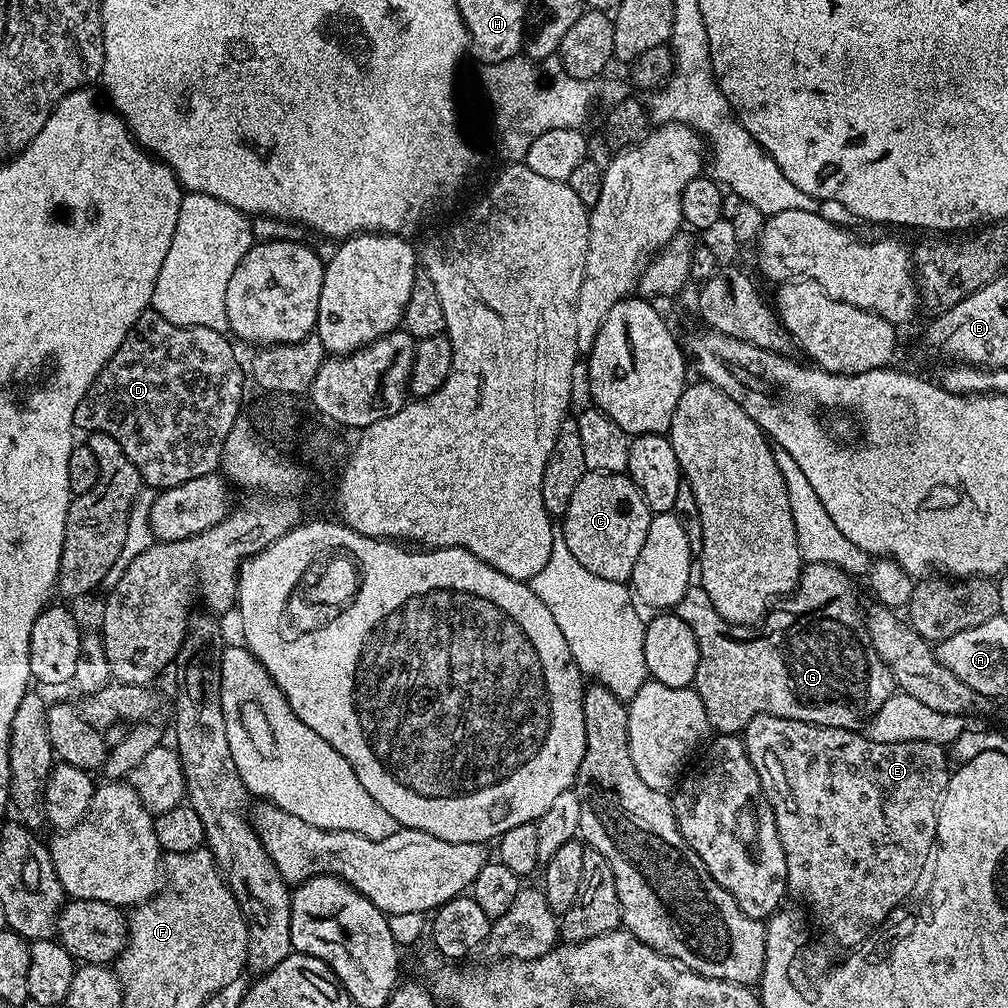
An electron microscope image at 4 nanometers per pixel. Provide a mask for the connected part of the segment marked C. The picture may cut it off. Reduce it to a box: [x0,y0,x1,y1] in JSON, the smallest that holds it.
[562,472,653,581]

